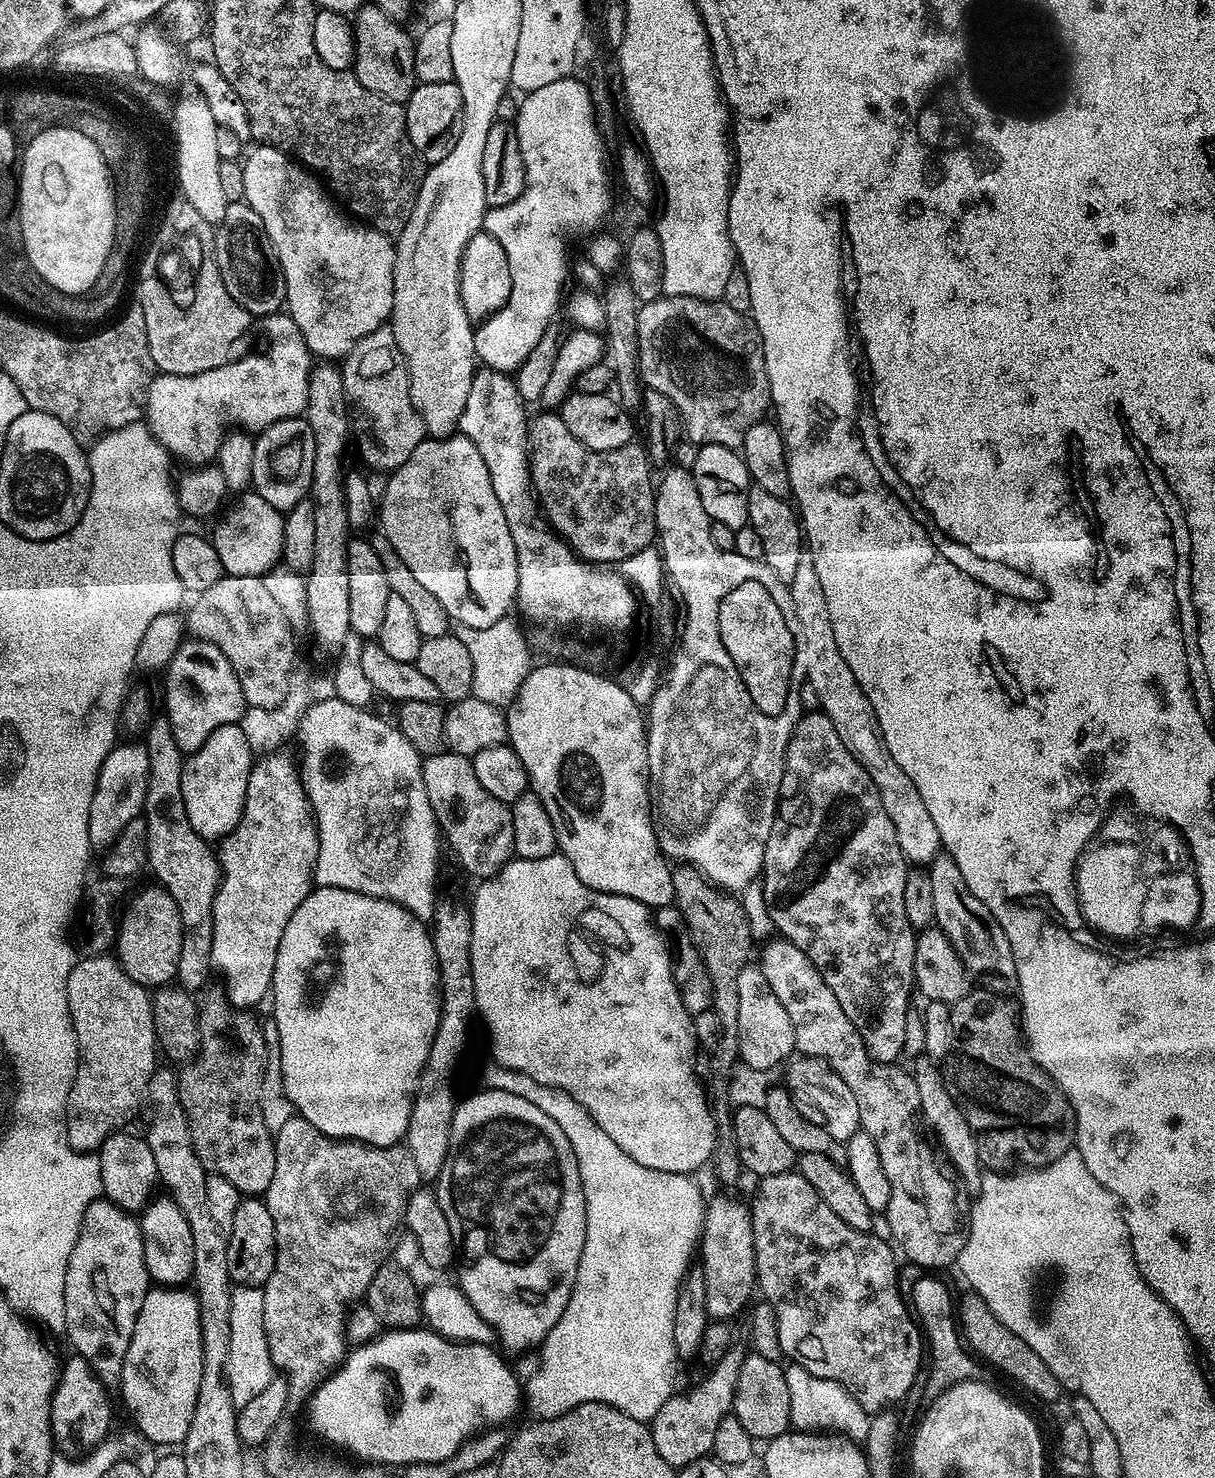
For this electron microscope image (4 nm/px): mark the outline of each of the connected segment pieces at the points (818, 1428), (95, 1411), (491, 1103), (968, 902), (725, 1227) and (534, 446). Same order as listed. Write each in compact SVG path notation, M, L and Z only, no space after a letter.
M789 1363L784 1368L785 1380L790 1396L789 1418L791 1427L813 1434L839 1434L853 1442L862 1442L870 1434L873 1417L838 1382L818 1378L802 1366Z
M75 1354L69 1357L59 1369L56 1389L52 1392L52 1439L59 1447L61 1444L64 1447L61 1449L64 1450L91 1450L103 1440L109 1439L111 1432L108 1431L112 1428L112 1400L108 1397L109 1389L100 1381L90 1362Z
M485 1087L484 1092L476 1092L473 1096L468 1096L457 1103L454 1114L452 1115L452 1125L450 1126L450 1138L448 1139L448 1153L446 1154L446 1162L442 1166L442 1170L438 1173L434 1181L434 1191L438 1198L438 1206L442 1206L442 1214L446 1214L446 1222L453 1226L461 1224L464 1227L464 1244L462 1240L462 1256L464 1252L464 1269L460 1272L460 1280L458 1279L458 1287L464 1291L464 1297L470 1302L470 1306L474 1306L474 1310L478 1310L478 1314L482 1314L482 1318L492 1327L497 1334L500 1342L504 1342L508 1348L524 1348L520 1350L528 1350L531 1344L535 1346L543 1345L544 1339L550 1334L550 1330L558 1322L558 1318L562 1318L562 1310L566 1310L566 1302L570 1302L570 1294L574 1290L574 1282L578 1274L578 1262L582 1258L582 1246L586 1246L586 1202L584 1201L584 1187L580 1181L580 1171L578 1170L578 1162L574 1158L574 1150L570 1146L570 1142L566 1138L566 1134L562 1130L562 1126L558 1126L558 1122L554 1122L554 1118L550 1118L546 1114L542 1114L542 1110L538 1110L538 1106L534 1106L534 1102L526 1102L525 1099L515 1094L507 1093L504 1089L496 1089Z
M946 854L935 856L927 869L930 887L934 893L934 910L936 911L935 927L944 931L948 941L954 946L958 958L964 963L964 968L980 984L981 989L997 994L1003 993L1007 984L1019 985L1020 979L1014 966L1014 954L1010 950L1010 942L1006 942L1006 934L1002 926L974 898L970 886L966 886L966 878L962 878L962 870L954 858Z
M716 1196L713 1200L711 1197L707 1201L704 1227L698 1239L698 1266L706 1282L706 1310L709 1317L716 1322L731 1321L731 1316L739 1314L757 1287L754 1230L747 1203L739 1204L724 1196Z
M540 410L537 416L533 415L529 419L528 473L532 476L532 491L538 501L538 508L556 536L563 540L585 562L591 562L596 566L616 566L619 565L620 561L653 547L657 534L656 489L654 487L654 476L652 480L652 468L654 468L653 461L648 459L648 450L643 443L633 442L626 446L618 446L618 450L590 450L590 446L582 446L582 442L578 442L578 438L574 438L574 434L570 434L566 422L562 422L562 418L555 411Z

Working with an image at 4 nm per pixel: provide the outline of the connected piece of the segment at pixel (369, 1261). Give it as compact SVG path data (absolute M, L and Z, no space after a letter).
M298 1114L274 1133L274 1139L276 1161L266 1203L270 1218L274 1218L276 1265L262 1286L264 1329L273 1365L282 1368L293 1385L319 1386L340 1367L346 1355L346 1305L367 1293L374 1274L391 1257L392 1239L402 1228L406 1187L400 1181L392 1148L334 1140Z

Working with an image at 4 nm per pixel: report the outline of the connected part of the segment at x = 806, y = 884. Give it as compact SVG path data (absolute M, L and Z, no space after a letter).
M822 710L805 711L794 726L792 737L788 743L788 749L784 755L784 773L782 774L782 782L780 783L780 801L776 803L776 817L774 818L774 826L770 830L770 838L766 842L766 854L764 855L764 866L762 869L764 901L766 902L766 910L772 919L773 929L775 929L783 939L789 940L794 946L798 946L798 950L802 950L806 954L806 958L810 958L810 962L814 962L814 966L818 970L818 974L822 974L826 986L830 986L830 990L834 990L834 998L838 998L838 1003L842 1005L842 1010L846 1010L846 1018L850 1018L850 1022L854 1022L854 1030L858 1030L858 1034L862 1038L862 1042L866 1046L870 1058L880 1064L896 1064L897 1061L903 1057L906 1018L910 1013L908 1003L911 1002L912 996L914 997L914 946L916 945L918 932L917 929L910 926L910 918L906 918L906 908L902 906L902 901L906 894L906 878L908 877L909 871L910 865L908 861L904 859L902 850L898 846L898 834L894 830L894 822L890 822L890 814L886 814L886 806L882 806L882 798L878 794L878 786L874 786L870 774L866 774L866 770L858 762L858 758L854 758L854 754L850 754L850 750L846 750L846 742L842 742L842 738L838 738L838 730L834 730L834 722L830 722L827 714Z

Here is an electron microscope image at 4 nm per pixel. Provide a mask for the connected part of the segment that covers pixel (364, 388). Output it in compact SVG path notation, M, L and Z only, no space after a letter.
M385 326L366 334L348 351L342 360L342 375L344 377L344 398L350 409L350 432L354 437L354 448L360 451L360 456L369 465L369 469L391 473L401 468L414 454L417 446L426 439L424 423L410 398L410 382L408 367L404 361L402 350L398 350L398 342L394 342L391 327Z

